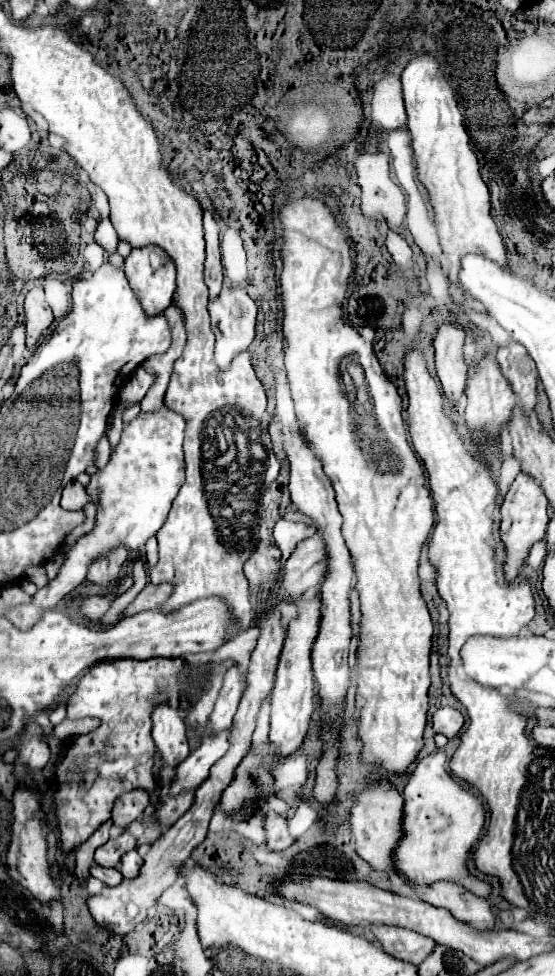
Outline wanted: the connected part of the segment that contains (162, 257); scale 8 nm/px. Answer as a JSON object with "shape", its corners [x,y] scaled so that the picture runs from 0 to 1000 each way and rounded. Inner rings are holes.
{"shape":[[[274,251],[274,253],[256,253],[256,255],[238,255],[231,265],[223,267],[223,280],[238,298],[249,302],[249,308],[256,310],[263,325],[292,323],[299,315],[310,313],[310,302],[317,296],[317,274],[310,265],[288,253]]]}

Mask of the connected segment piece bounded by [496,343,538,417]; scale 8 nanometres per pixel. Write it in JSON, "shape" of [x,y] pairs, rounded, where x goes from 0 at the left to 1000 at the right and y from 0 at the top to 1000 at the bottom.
{"shape":[[[919,351],[912,356],[897,358],[894,364],[905,384],[912,384],[923,401],[933,407],[933,417],[944,421],[944,425],[962,427],[966,421],[966,392],[969,392],[969,380],[962,368],[955,368],[951,360],[937,351]]]}

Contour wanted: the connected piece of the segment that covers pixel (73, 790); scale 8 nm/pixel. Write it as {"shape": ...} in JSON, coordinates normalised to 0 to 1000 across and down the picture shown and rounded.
{"shape":[[[285,673],[285,675],[263,675],[263,677],[187,675],[184,679],[173,679],[169,683],[162,683],[162,688],[155,688],[141,698],[137,708],[126,712],[126,718],[123,718],[123,735],[126,737],[169,735],[180,739],[180,745],[155,753],[133,753],[119,757],[119,772],[112,774],[101,786],[101,810],[97,810],[94,825],[101,829],[108,868],[115,874],[137,870],[191,839],[198,839],[198,831],[209,817],[238,808],[263,808],[267,813],[281,810],[281,798],[274,788],[281,769],[270,757],[270,749],[274,749],[270,733],[285,720],[299,720],[314,726],[324,726],[324,718],[335,712],[328,704],[335,683],[346,683],[346,681],[328,673]]]}

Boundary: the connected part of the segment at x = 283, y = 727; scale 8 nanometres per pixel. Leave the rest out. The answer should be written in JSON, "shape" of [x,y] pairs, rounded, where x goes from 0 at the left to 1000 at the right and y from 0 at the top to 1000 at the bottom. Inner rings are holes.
{"shape":[[[573,610],[562,616],[537,612],[530,618],[537,620],[537,634],[519,642],[519,653],[512,657],[505,681],[497,688],[497,700],[486,712],[486,761],[497,765],[501,778],[515,778],[519,774],[530,774],[544,767],[566,731],[566,692],[559,667],[573,651],[577,614]]]}

